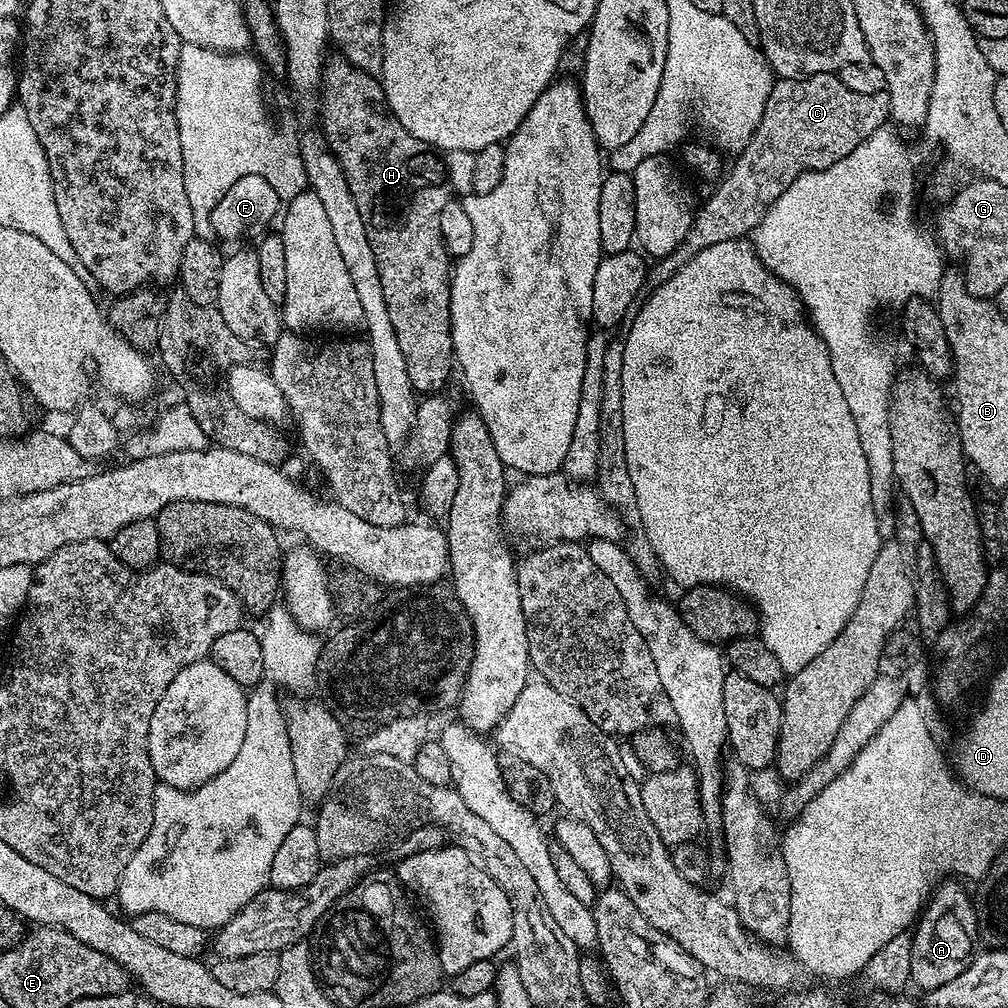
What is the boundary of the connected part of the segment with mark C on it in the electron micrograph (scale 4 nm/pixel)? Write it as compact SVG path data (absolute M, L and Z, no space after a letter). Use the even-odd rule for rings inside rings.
M835 72L803 76L801 80L777 79L770 90L770 98L766 98L766 110L762 110L762 118L754 134L750 142L746 142L746 146L733 159L736 161L733 162L728 177L726 172L723 179L715 185L716 193L704 205L696 208L696 216L692 219L690 230L686 238L682 238L680 245L669 256L657 259L651 265L647 283L652 286L665 284L681 266L688 264L690 258L694 258L694 254L702 254L706 246L747 237L758 226L758 222L762 222L764 211L788 189L800 168L805 168L807 164L810 171L821 172L824 168L834 166L834 162L846 158L846 154L850 154L854 146L862 146L862 142L866 142L866 138L870 138L874 130L889 123L889 106L890 98L887 91L876 94L855 93L843 85Z

